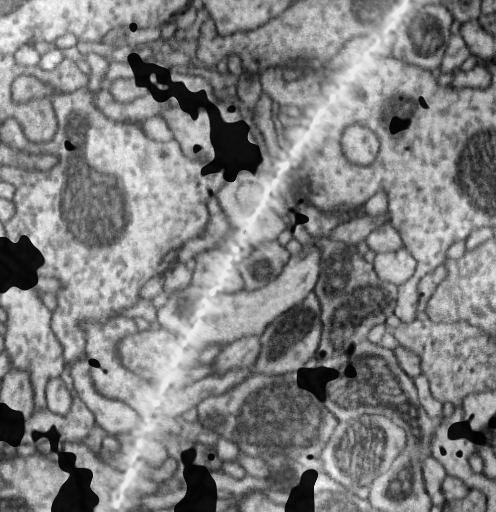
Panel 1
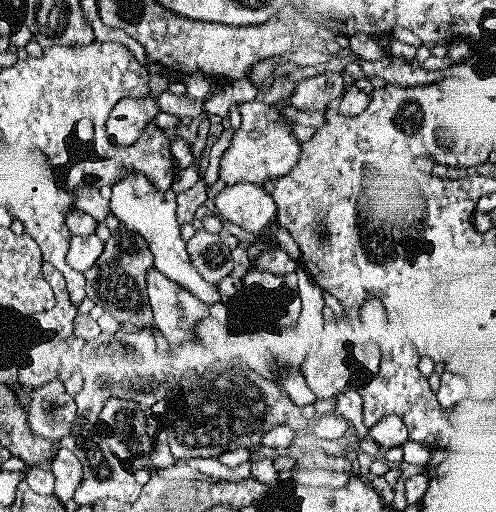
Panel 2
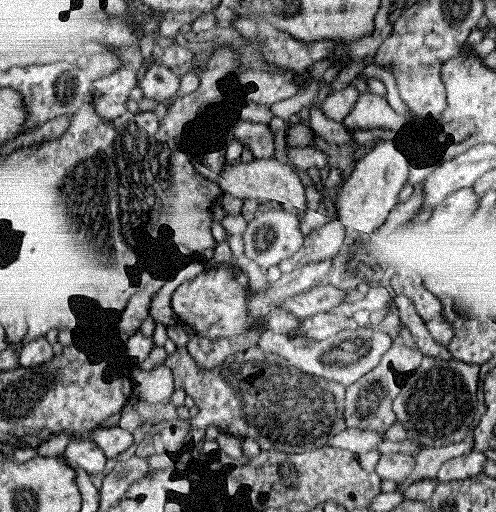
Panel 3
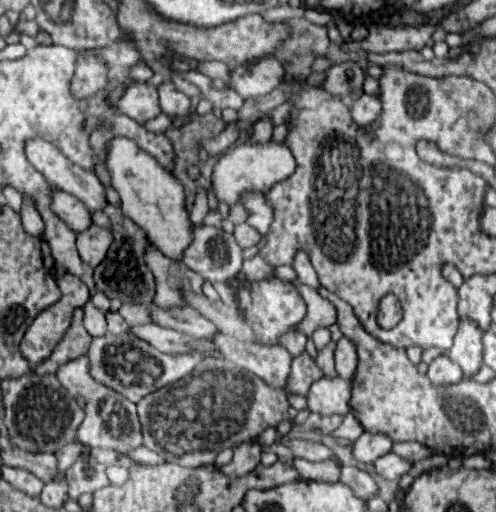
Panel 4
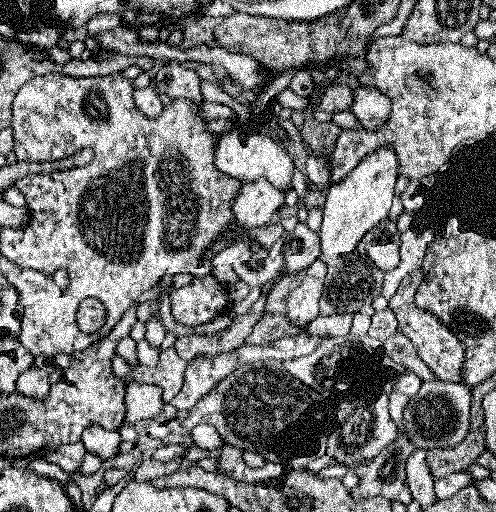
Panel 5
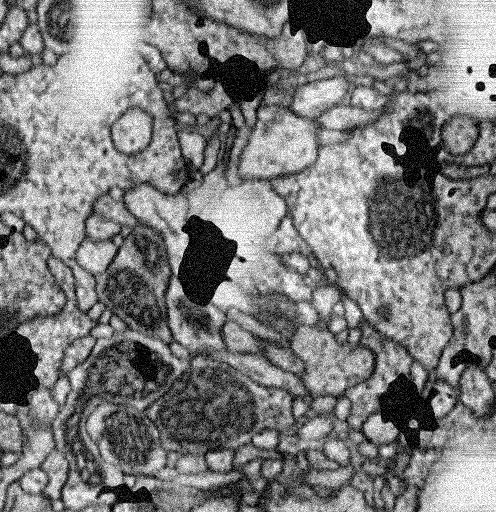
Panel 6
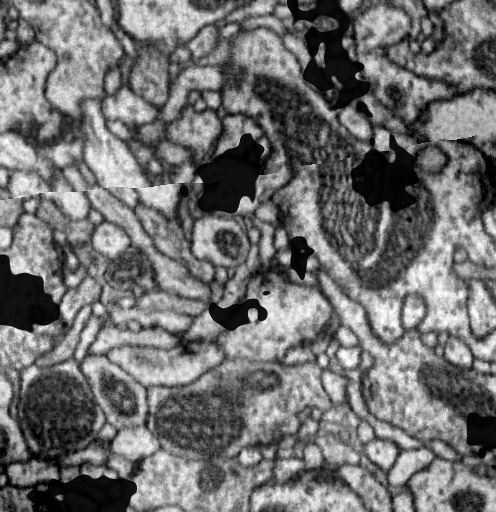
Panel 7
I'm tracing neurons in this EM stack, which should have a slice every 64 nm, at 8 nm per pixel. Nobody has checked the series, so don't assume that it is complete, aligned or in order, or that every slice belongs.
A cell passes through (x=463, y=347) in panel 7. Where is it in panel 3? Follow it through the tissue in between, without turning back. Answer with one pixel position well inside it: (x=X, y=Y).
(x=36, y=354)

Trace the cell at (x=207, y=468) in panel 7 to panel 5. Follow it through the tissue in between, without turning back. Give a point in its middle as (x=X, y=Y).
(x=299, y=498)

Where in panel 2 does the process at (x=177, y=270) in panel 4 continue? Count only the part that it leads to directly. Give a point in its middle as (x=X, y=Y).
(x=176, y=312)

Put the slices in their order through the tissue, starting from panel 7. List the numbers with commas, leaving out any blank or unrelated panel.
7, 3, 4, 5, 2, 6, 1

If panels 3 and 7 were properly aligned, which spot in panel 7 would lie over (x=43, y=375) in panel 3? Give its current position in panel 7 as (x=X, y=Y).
(x=452, y=382)

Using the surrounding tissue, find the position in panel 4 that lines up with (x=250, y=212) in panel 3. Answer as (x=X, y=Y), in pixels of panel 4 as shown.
(x=230, y=222)

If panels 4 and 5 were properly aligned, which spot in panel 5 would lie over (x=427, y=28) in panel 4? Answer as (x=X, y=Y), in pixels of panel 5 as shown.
(x=86, y=25)

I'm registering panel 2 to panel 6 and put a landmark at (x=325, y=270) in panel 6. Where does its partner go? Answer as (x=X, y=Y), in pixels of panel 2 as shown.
(x=314, y=270)

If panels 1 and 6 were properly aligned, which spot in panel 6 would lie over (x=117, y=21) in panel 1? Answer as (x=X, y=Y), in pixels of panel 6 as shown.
(x=383, y=30)

